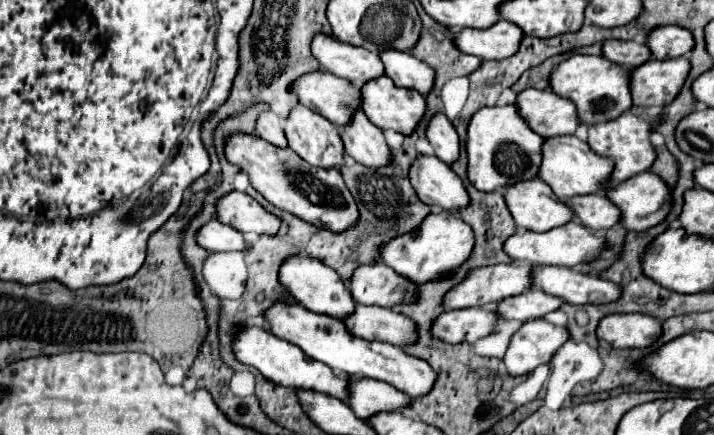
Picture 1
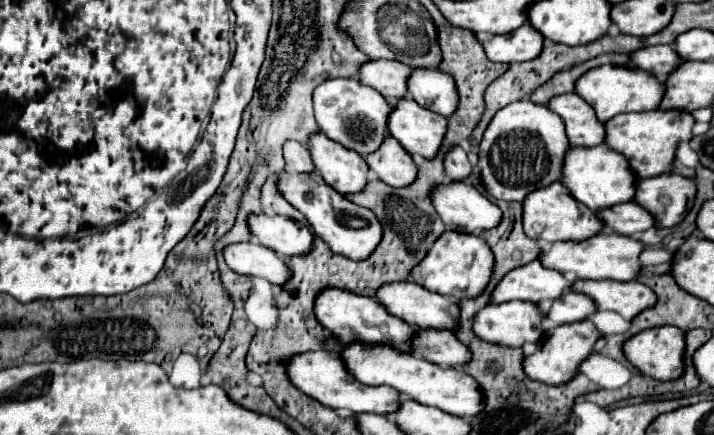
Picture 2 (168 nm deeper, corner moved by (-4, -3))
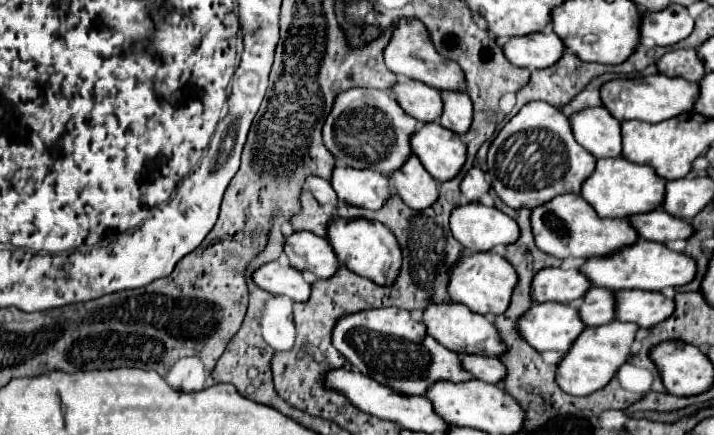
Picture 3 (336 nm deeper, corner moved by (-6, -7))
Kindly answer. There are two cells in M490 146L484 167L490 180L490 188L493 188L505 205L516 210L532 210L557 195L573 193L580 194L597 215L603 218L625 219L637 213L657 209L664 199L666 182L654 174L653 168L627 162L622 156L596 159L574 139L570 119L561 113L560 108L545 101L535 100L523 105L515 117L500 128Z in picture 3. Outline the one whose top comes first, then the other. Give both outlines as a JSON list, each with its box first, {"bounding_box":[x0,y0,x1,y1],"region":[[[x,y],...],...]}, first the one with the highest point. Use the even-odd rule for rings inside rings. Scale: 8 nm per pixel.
[{"bounding_box":[484,100,597,210],"region":[[[535,100],[523,105],[515,117],[509,119],[500,128],[490,146],[484,167],[488,180],[490,180],[490,188],[493,188],[497,197],[505,205],[516,210],[521,208],[532,210],[557,195],[580,194],[581,184],[590,173],[593,173],[595,162],[597,162],[594,155],[591,155],[574,139],[570,129],[570,119],[561,113],[560,108],[553,107],[545,101]]]},{"bounding_box":[580,157,665,219],"region":[[[625,157],[597,159],[593,173],[581,184],[580,195],[603,218],[625,219],[657,209],[665,195],[665,181],[647,165],[627,162]]]}]

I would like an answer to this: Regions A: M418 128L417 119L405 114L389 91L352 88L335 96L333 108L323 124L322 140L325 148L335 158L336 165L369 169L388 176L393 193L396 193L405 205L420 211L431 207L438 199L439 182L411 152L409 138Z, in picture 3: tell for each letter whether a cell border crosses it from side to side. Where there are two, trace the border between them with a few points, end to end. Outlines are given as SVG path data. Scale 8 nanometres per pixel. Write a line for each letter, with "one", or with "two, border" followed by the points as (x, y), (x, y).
A: two, border (411, 153), (399, 167), (387, 175)

